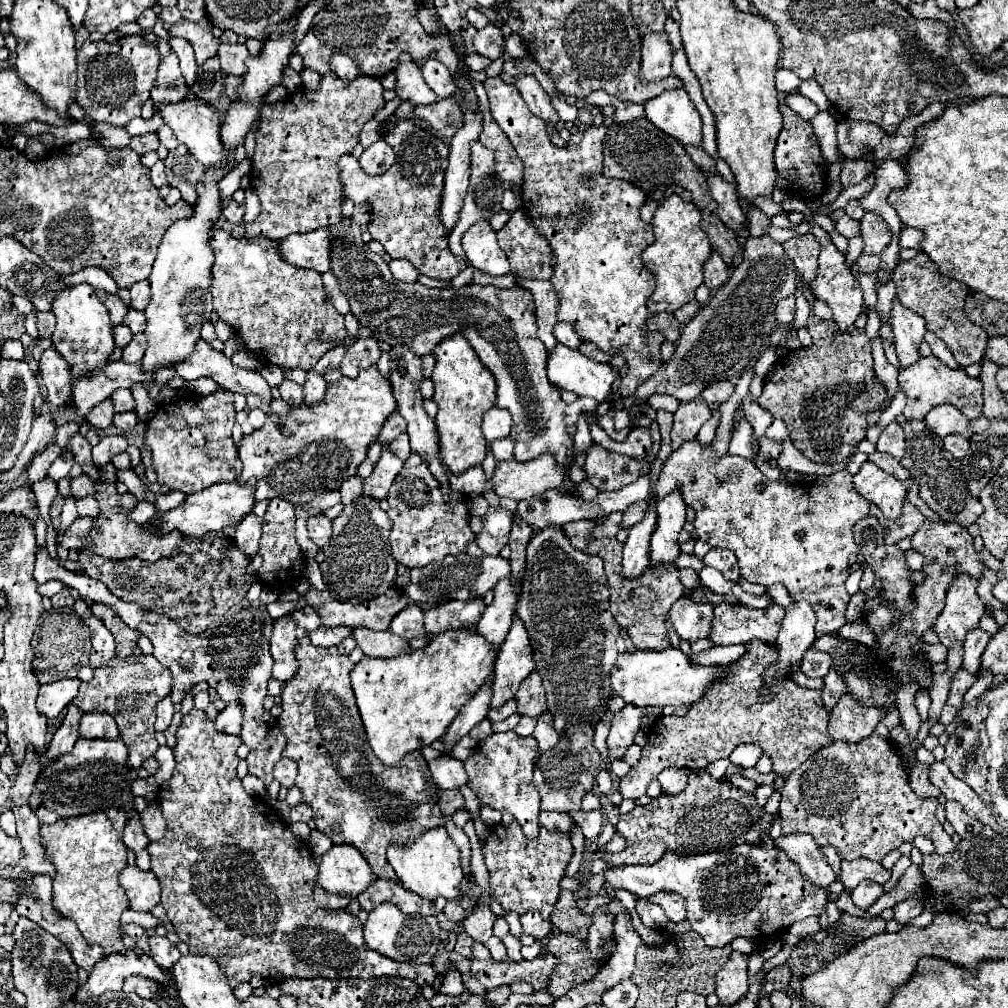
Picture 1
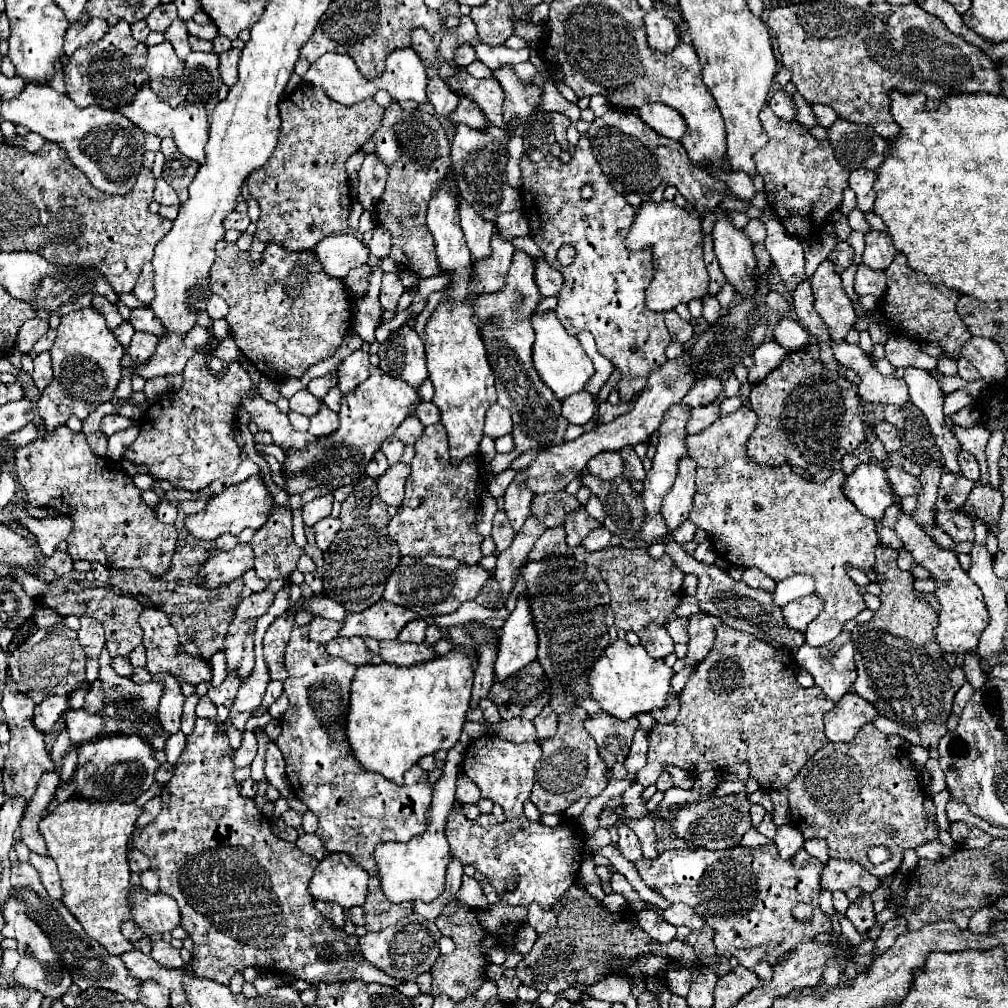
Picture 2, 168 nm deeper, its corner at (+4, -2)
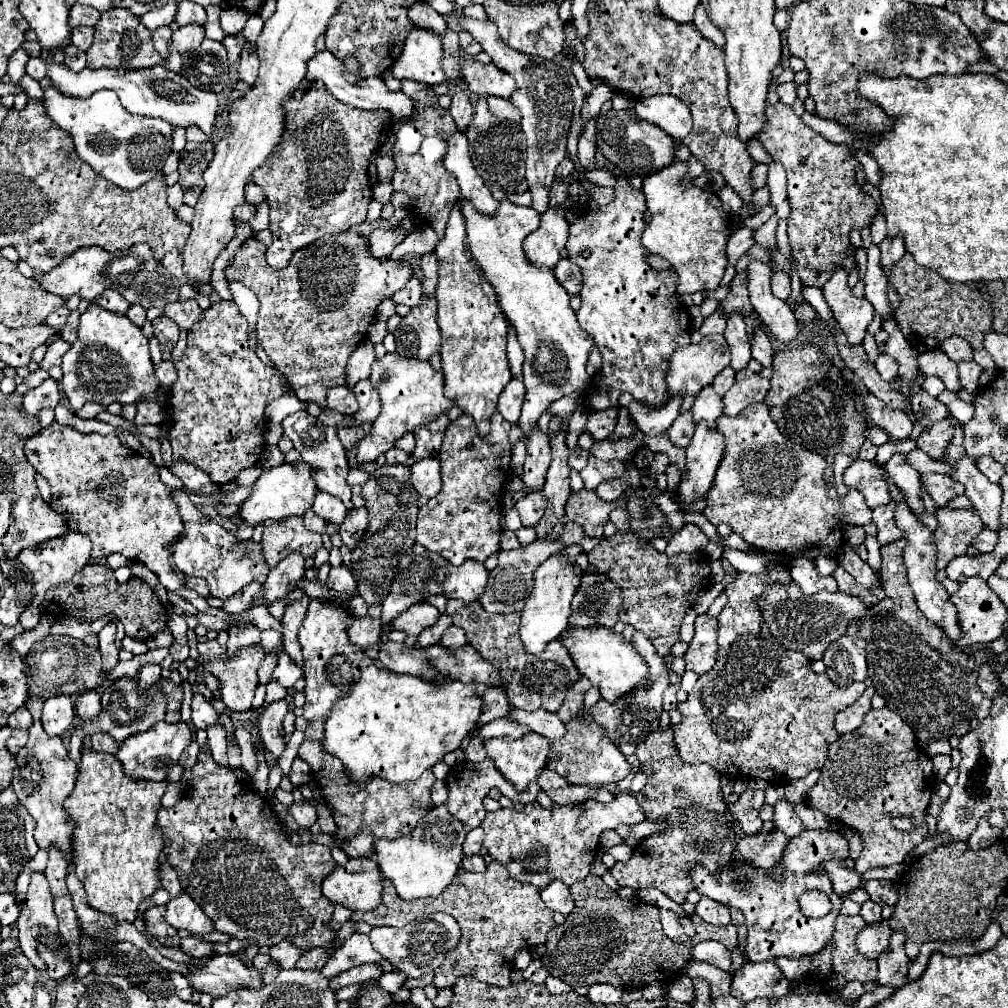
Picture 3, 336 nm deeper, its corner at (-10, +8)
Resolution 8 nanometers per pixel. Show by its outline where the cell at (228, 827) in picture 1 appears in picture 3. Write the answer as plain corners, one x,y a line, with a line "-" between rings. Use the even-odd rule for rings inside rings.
205,748
203,752
199,752
199,760
193,768
193,780
189,782
189,786
185,788
183,796
187,798
181,798
173,808
161,808
159,814
157,814
157,826
165,832
167,836
167,846
165,846
165,854
167,854
167,862
173,866
173,870
177,872
179,876
179,882
185,890
185,894
189,894
201,908
203,912
213,920
215,924
215,930
219,932
225,932
225,934
231,934
233,938
249,938
253,940
257,946
275,946
283,940
287,940
289,944
297,946
297,948
315,948
315,946
321,946
321,948
329,948
333,942
335,942
335,932
329,928
329,922
331,922
331,914
333,914
333,904
327,902
327,898
321,894
321,882
333,872
333,868
337,866
335,860
331,858
331,850
327,846
321,846
321,844
301,844
301,846
293,846
291,840
289,840
289,834
285,832
283,824
279,822
279,818
275,814
271,814
271,806
265,804
265,798
261,798
257,792
253,792
251,788
243,788
243,784
239,784
235,780
235,774
231,772
231,768
223,768
219,764
215,764
215,760
211,758
211,752
209,748

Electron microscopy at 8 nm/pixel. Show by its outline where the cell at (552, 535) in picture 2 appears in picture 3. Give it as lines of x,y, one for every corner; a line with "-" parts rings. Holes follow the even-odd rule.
535,540
527,546
519,546
515,550
501,550
499,552
499,564
495,570
489,572
489,580
485,586
483,596
479,596
481,606
491,612
491,614
511,614
511,612
521,612
525,606
527,596
531,594
533,588
533,572
537,566
543,564
551,554
557,554
563,550
563,544
559,540

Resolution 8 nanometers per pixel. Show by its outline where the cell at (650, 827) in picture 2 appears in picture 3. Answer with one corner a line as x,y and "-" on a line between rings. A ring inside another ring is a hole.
627,792
617,794
609,804
587,800
585,810
581,804
553,804
553,808
547,810
537,802
531,802
525,804
521,812
515,808
501,808
499,812
487,814
481,824
485,830
483,848
487,848
491,858
505,864
509,868
509,874
519,882
545,888
551,880
559,878
571,886
589,874
589,866
595,860
599,834
603,830
615,830
621,824
633,826
643,820
645,814
641,806

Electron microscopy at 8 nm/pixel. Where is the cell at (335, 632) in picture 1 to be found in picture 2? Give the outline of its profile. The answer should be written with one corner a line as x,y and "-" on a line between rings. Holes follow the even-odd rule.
333,638
333,642
325,644
325,650
327,654
343,656
347,662
355,666
371,664
371,654
361,638

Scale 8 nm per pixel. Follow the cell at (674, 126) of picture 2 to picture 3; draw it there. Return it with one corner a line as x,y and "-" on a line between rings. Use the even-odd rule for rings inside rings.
657,94
651,98
641,98
635,104
635,112
639,118
663,128
677,142
691,132
691,112
675,96

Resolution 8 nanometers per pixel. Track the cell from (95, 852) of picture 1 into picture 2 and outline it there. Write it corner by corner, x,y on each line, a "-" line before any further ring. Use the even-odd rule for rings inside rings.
69,798
53,814
43,816
39,830
47,844
47,854
57,862
63,904
79,920
85,934
97,940
109,954
123,954
133,950
133,944
121,934
121,922
129,920
125,902
129,882
127,842
135,830
135,820
141,808
119,802
81,802

